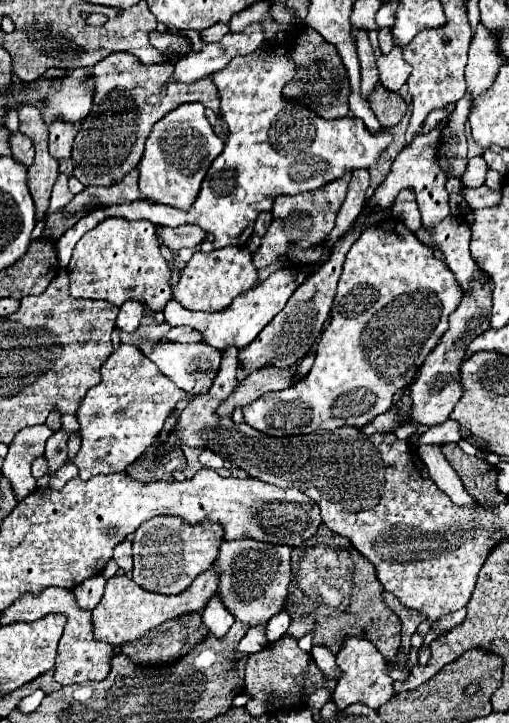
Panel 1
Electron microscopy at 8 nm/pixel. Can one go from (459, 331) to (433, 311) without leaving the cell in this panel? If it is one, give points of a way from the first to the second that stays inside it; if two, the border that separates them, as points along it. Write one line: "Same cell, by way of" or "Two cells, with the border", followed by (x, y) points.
Two cells, with the border (420, 370), (426, 357), (438, 346), (438, 343), (441, 343), (444, 333), (449, 329), (449, 316), (458, 308), (465, 294)

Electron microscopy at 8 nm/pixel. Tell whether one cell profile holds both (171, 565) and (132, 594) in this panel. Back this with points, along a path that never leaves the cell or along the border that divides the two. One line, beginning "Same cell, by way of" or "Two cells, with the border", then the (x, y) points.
Two cells, with the border (132, 579), (146, 591), (169, 596), (178, 595), (178, 593), (182, 593), (182, 591), (185, 591), (192, 585), (194, 579), (200, 573), (213, 566)

